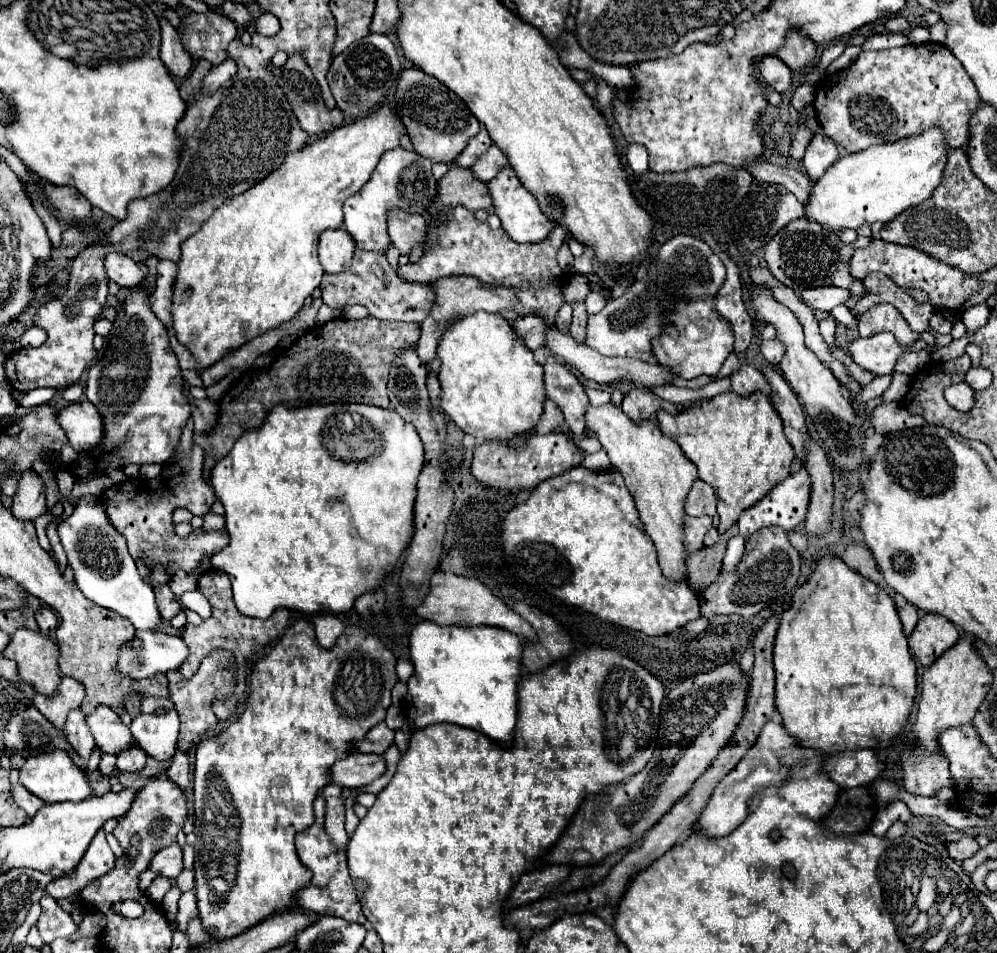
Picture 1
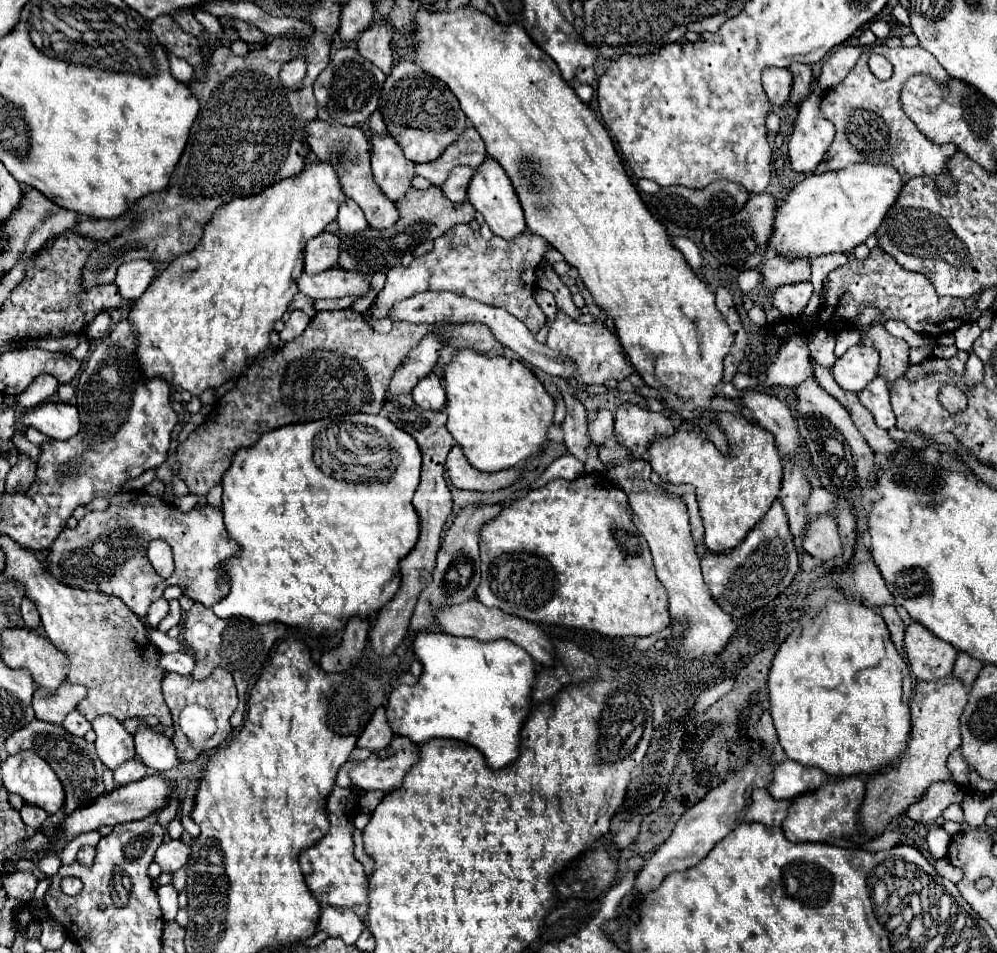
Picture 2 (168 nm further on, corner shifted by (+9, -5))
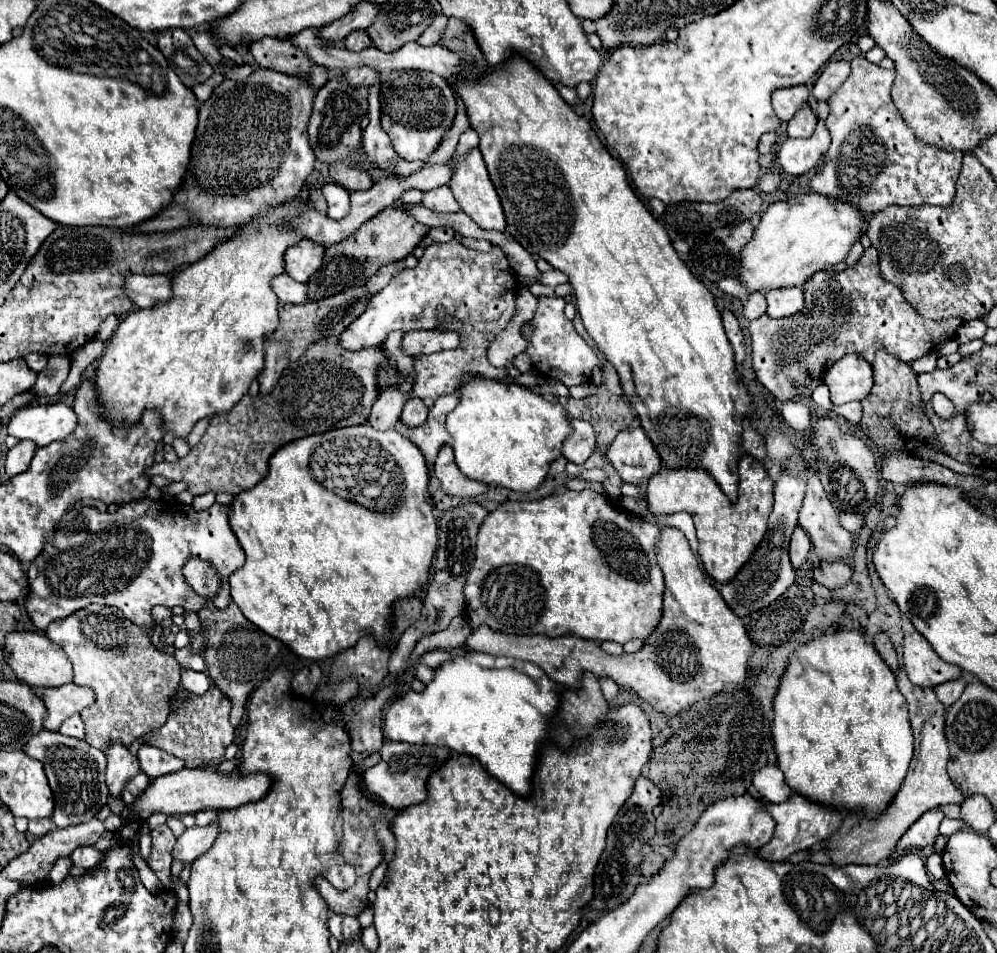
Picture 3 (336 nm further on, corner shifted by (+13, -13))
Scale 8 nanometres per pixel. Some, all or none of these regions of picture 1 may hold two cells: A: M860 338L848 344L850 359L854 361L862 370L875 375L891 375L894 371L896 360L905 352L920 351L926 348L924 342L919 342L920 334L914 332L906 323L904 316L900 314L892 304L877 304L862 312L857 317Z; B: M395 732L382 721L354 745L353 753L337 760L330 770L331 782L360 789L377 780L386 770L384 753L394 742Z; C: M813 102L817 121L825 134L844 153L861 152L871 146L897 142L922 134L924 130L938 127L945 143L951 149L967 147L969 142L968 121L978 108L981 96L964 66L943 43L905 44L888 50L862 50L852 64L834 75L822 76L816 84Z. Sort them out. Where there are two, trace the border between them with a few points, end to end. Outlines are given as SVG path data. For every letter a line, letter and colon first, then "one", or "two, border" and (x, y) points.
A: two, border (860, 337), (873, 335), (881, 331), (889, 331), (901, 346), (910, 346), (918, 343)
B: two, border (354, 750), (368, 752), (382, 755)
C: one

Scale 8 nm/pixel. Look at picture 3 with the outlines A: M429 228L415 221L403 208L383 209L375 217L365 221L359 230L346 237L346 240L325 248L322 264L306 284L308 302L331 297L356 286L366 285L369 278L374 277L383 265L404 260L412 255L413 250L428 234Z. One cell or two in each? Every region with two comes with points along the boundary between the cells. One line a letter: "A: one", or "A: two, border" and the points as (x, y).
A: one

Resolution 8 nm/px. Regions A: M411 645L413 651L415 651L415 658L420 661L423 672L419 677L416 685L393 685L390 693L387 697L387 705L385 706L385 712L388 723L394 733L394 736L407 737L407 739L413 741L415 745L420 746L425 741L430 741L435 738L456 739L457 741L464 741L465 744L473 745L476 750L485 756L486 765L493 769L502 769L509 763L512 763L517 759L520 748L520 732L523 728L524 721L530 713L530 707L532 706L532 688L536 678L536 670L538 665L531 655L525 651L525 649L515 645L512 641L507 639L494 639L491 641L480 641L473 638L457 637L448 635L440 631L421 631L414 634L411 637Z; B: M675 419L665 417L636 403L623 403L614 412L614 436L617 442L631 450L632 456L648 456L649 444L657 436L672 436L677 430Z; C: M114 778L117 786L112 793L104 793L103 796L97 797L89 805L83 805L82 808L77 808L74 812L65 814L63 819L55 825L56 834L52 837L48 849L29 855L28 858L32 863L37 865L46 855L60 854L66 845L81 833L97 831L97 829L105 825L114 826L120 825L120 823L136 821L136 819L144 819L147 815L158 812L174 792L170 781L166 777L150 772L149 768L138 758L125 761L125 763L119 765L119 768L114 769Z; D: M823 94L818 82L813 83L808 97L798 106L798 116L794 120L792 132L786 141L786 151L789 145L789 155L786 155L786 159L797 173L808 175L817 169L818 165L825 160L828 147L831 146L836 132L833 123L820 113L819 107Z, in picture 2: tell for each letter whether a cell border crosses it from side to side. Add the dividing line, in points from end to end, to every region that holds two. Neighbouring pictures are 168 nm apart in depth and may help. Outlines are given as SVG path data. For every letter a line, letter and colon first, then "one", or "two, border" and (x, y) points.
A: one
B: one
C: two, border (149, 771), (138, 780), (117, 785)
D: one

